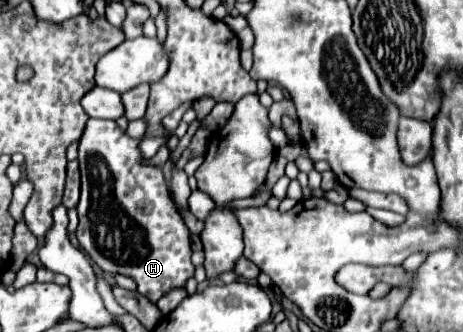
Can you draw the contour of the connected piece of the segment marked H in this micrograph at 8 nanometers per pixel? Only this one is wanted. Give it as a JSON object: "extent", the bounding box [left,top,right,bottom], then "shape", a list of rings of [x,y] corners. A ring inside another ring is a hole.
{"extent":[78,119,194,301],"shape":[[[90,119],[86,123],[84,135],[78,143],[78,161],[82,173],[82,195],[78,203],[78,241],[82,249],[92,257],[92,261],[104,273],[122,273],[138,283],[138,291],[152,301],[158,301],[166,291],[174,287],[184,287],[186,279],[194,275],[194,265],[190,261],[190,233],[176,213],[172,195],[164,183],[162,169],[140,165],[140,151],[136,139],[128,137],[116,121]]]}

